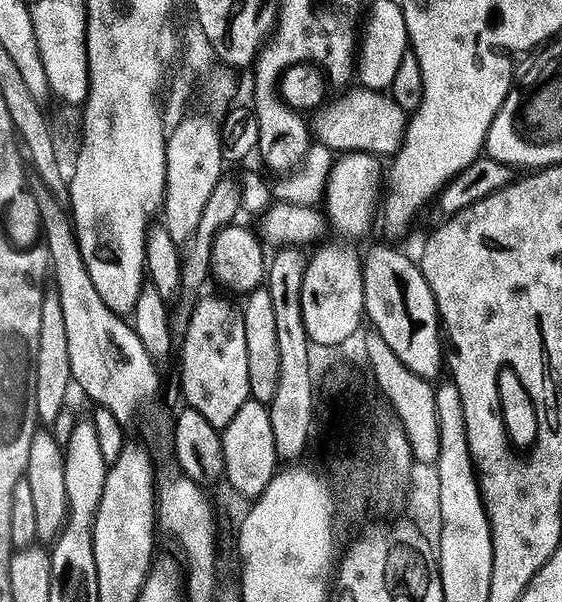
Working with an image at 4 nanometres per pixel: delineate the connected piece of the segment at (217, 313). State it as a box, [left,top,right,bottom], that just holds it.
[182,300,252,430]

